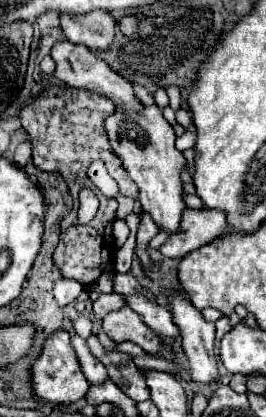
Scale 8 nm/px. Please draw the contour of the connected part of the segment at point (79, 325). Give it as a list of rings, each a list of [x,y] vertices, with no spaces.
[[[83,314],[79,315],[75,322],[75,331],[81,337],[89,337],[92,333],[92,323]]]

